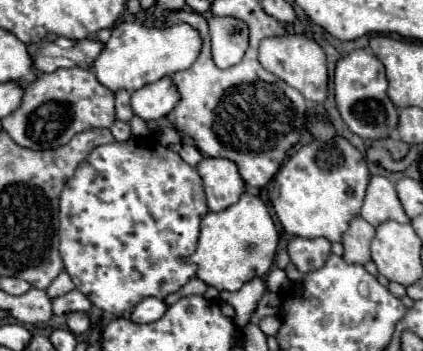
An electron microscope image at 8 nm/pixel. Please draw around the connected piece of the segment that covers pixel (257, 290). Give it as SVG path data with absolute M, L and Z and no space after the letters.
M254 277L252 281L248 281L248 285L242 285L242 289L236 291L236 293L222 291L222 293L220 293L220 299L222 299L224 303L228 303L228 305L234 307L236 313L234 313L232 319L234 319L234 323L236 323L240 329L244 329L244 327L248 325L250 317L252 317L252 311L254 311L258 299L260 299L264 293L266 293L266 289L264 289L264 279Z

